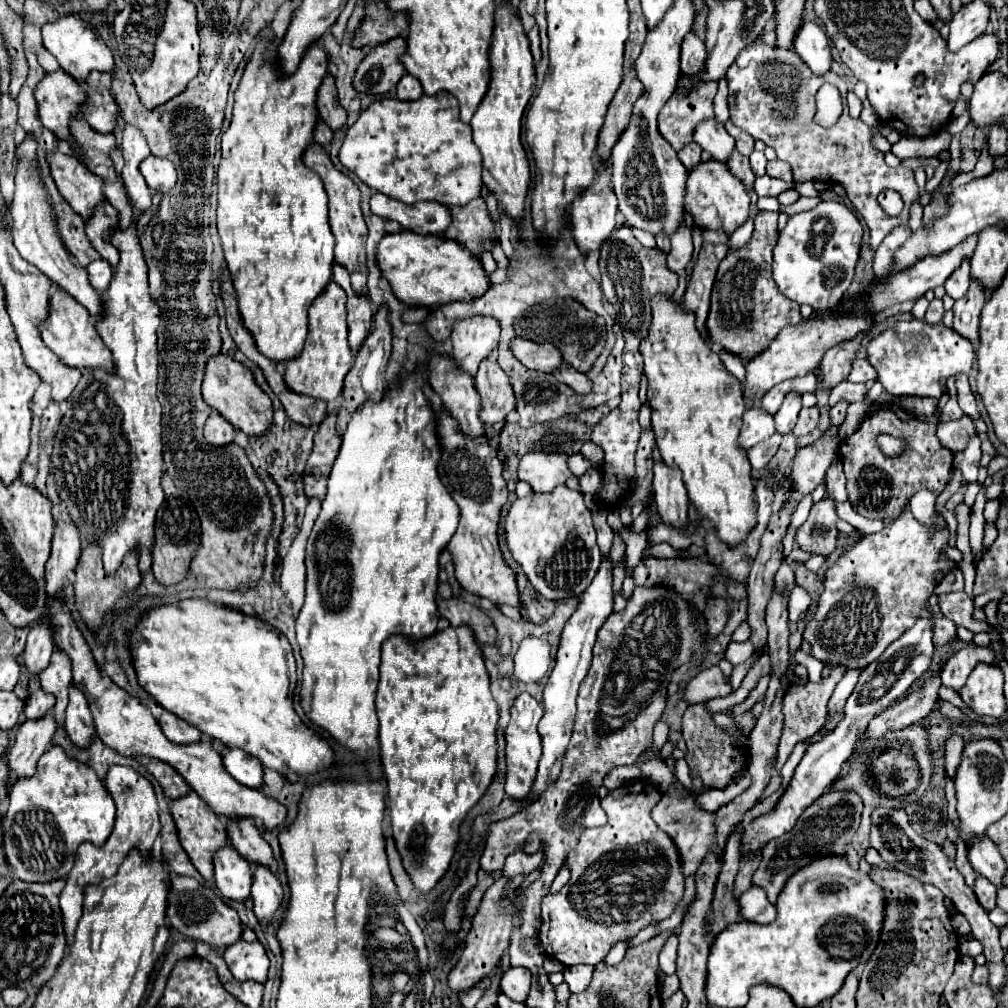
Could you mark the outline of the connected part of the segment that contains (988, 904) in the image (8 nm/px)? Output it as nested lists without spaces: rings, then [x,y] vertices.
[[[978,876],[976,882],[974,882],[974,894],[978,898],[978,902],[984,906],[984,910],[992,910],[996,908],[996,888],[984,878],[984,876]]]

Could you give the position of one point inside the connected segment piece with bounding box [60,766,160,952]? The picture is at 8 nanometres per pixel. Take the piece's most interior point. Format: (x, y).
(137, 826)

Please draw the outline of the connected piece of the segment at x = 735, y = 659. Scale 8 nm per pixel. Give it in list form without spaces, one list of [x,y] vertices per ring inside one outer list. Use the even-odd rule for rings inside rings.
[[[749,641],[745,642],[730,642],[725,651],[724,657],[731,663],[733,666],[743,663],[748,660],[754,651],[753,645]]]

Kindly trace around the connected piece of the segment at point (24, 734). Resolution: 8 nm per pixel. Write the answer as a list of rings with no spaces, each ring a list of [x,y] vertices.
[[[52,714],[40,718],[40,722],[26,720],[24,726],[20,726],[14,744],[6,752],[8,786],[18,782],[20,778],[34,776],[36,762],[48,750],[54,732],[56,732],[56,722]]]

